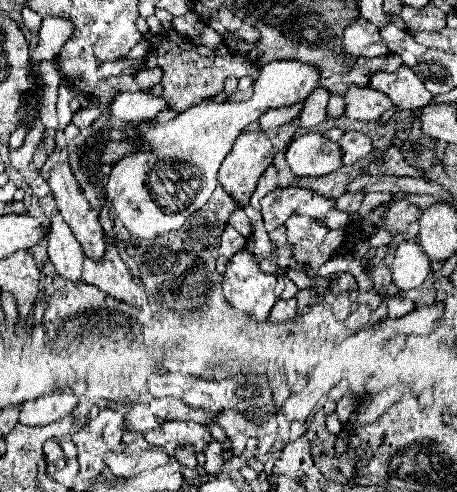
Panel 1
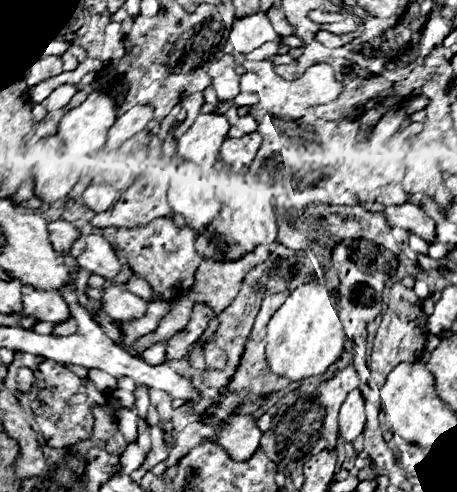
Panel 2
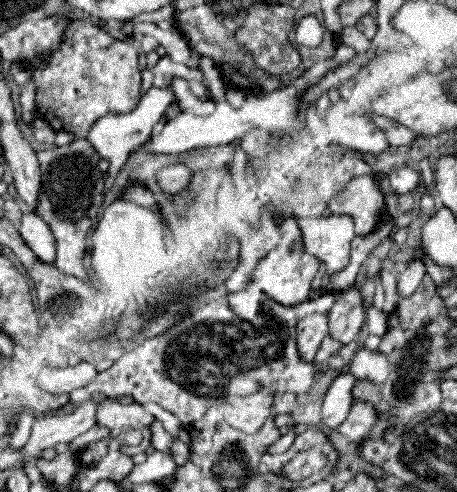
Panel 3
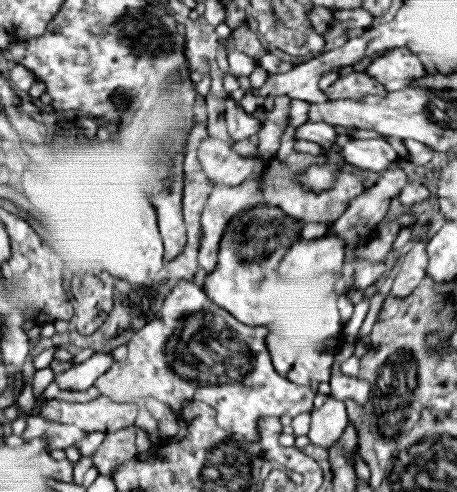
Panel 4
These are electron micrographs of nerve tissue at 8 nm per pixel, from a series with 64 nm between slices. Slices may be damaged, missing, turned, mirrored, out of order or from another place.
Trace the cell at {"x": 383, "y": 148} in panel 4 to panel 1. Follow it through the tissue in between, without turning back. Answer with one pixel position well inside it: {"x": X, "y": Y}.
{"x": 309, "y": 155}

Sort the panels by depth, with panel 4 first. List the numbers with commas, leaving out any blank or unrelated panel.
4, 2, 3, 1

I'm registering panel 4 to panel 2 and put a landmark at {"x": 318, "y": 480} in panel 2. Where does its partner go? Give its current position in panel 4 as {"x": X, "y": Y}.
{"x": 20, "y": 127}

